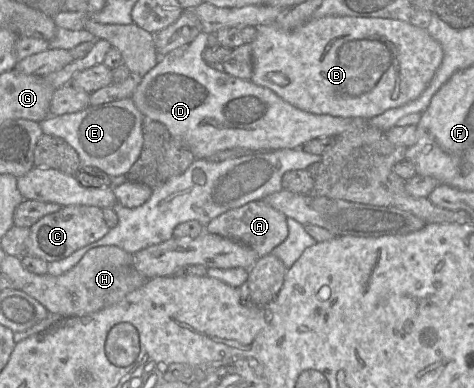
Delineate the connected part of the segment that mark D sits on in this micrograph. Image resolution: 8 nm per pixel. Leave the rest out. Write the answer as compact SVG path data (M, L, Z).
M200 32L191 43L174 49L165 56L160 56L158 63L139 79L131 96L143 116L163 124L170 136L183 143L195 159L206 159L219 151L234 148L245 148L253 152L297 149L313 139L337 137L348 130L354 118L317 115L302 111L268 88L211 68L202 57L207 38L207 33Z

